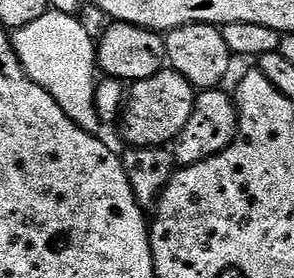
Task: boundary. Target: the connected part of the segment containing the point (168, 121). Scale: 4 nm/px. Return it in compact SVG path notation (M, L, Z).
M169 68L156 72L156 76L133 83L120 118L123 136L130 141L131 147L165 147L173 143L180 136L184 124L188 124L188 116L192 116L195 97L194 86Z

